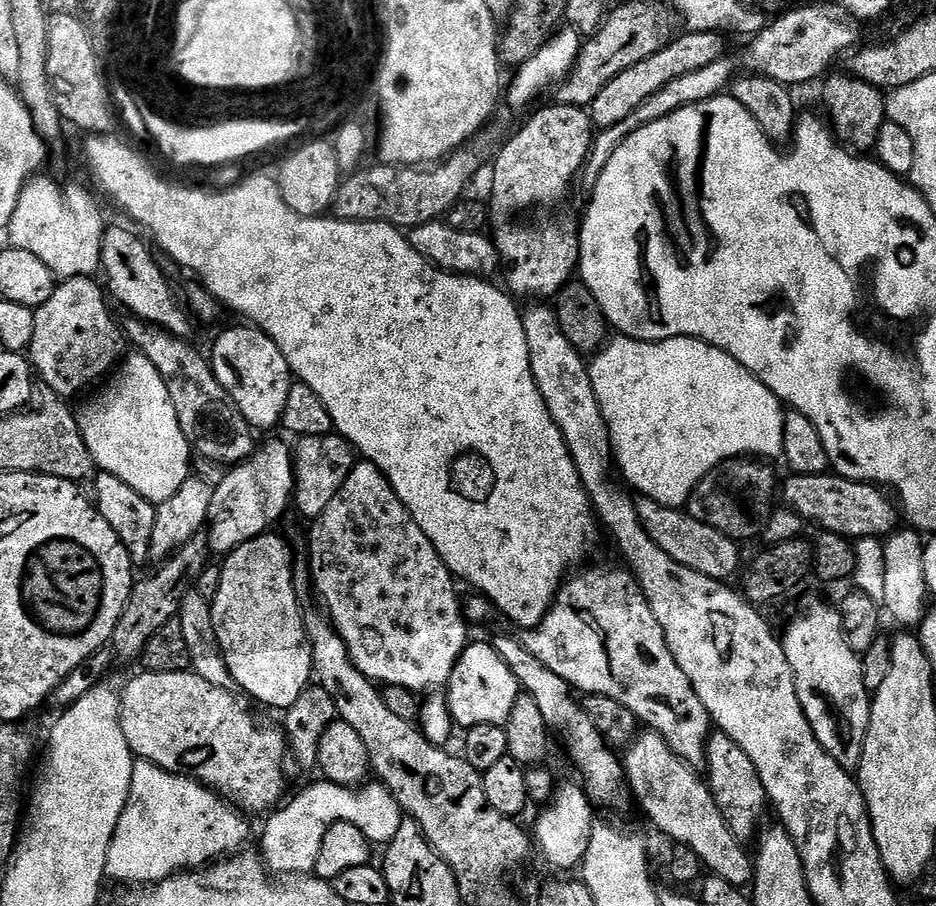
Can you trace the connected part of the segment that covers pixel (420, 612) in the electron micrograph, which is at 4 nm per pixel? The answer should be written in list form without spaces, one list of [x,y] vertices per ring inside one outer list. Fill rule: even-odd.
[[[357,462],[350,470],[350,478],[346,478],[346,482],[342,482],[342,490],[338,490],[338,494],[334,494],[334,502],[330,502],[330,506],[326,506],[326,510],[322,510],[319,518],[311,521],[310,528],[312,528],[312,533],[308,536],[306,556],[312,569],[312,587],[318,600],[321,600],[319,603],[326,609],[328,619],[338,630],[342,642],[346,642],[346,650],[350,650],[350,658],[358,671],[377,685],[400,686],[417,694],[435,693],[437,690],[443,689],[448,683],[458,658],[470,643],[470,637],[468,637],[470,625],[464,619],[462,596],[456,593],[457,581],[454,579],[454,574],[445,566],[444,559],[438,554],[438,550],[430,542],[430,538],[426,538],[422,526],[418,526],[418,522],[414,522],[414,518],[406,510],[406,506],[398,498],[398,494],[394,494],[390,482],[380,473],[378,466],[367,462]]]

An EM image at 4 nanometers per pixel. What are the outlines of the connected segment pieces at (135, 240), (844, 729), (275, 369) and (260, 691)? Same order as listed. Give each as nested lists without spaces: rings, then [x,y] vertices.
[[[120,224],[114,225],[113,228],[110,226],[104,228],[104,240],[100,244],[100,267],[103,275],[108,275],[107,295],[115,303],[117,300],[128,311],[129,317],[145,320],[147,324],[157,324],[170,334],[181,338],[191,337],[193,321],[181,297],[180,300],[176,297],[167,274],[160,269],[160,264],[156,261],[157,253],[144,245],[143,235],[135,236],[131,232],[133,229],[128,228],[123,228]]]
[[[824,600],[806,601],[796,621],[782,632],[782,643],[790,670],[794,670],[798,702],[802,702],[814,738],[838,766],[859,769],[872,701],[862,678],[862,659],[846,642],[839,607]]]
[[[255,326],[243,327],[228,328],[213,342],[210,351],[212,369],[252,429],[272,428],[275,424],[277,427],[284,418],[286,398],[290,398],[294,383],[292,371],[286,358],[282,358],[282,350],[274,346],[267,332],[261,332]]]
[[[272,535],[259,536],[227,553],[225,560],[228,561],[220,568],[218,594],[210,603],[214,614],[214,630],[218,634],[233,685],[249,692],[258,703],[268,708],[286,710],[298,702],[298,694],[302,694],[313,679],[312,646],[308,643],[304,612],[292,581],[294,553],[288,549],[282,537]]]

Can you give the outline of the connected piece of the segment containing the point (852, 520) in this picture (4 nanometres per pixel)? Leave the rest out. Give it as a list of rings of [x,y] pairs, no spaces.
[[[792,474],[789,477],[789,480],[785,484],[783,481],[782,484],[783,507],[797,512],[801,520],[805,522],[816,519],[821,524],[819,527],[825,532],[833,532],[849,538],[863,538],[865,536],[884,538],[897,527],[897,505],[890,499],[887,491],[881,490],[875,484],[848,480],[839,474],[825,474],[823,476]]]

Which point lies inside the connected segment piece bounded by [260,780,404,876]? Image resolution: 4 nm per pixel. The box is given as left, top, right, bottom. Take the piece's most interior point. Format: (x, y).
(291, 839)

